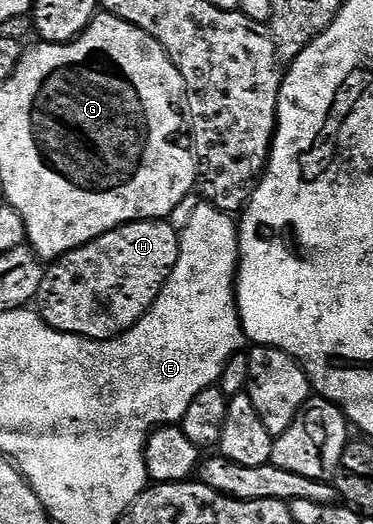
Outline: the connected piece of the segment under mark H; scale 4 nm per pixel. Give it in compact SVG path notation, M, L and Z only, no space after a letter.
M167 220L130 222L118 226L116 230L105 232L97 240L61 258L54 259L43 272L37 295L37 313L55 330L92 338L98 342L107 342L110 338L124 334L147 315L177 264L180 231L174 230L171 224Z

